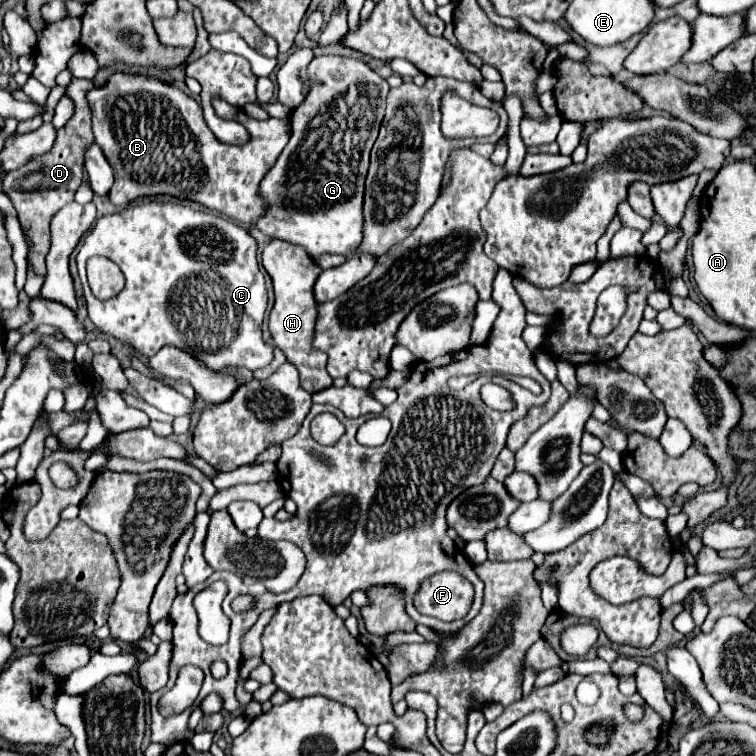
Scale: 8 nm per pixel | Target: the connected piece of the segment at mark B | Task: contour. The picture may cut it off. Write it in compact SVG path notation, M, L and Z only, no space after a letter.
M127 73L111 75L107 85L93 89L87 99L93 113L95 143L101 147L105 159L115 171L115 183L109 191L109 199L113 205L125 207L127 203L139 197L171 195L177 199L201 203L203 207L219 211L239 223L255 225L257 219L265 215L267 207L263 197L259 195L259 183L275 165L275 159L289 141L289 119L255 121L245 117L243 111L239 111L239 123L247 125L247 131L251 133L251 145L225 145L207 127L201 113L201 105L195 99L187 97L175 85L159 83L159 79L155 77Z

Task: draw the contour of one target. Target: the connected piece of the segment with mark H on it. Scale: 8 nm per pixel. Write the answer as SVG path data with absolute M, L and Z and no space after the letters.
M273 239L265 249L261 263L273 279L275 305L269 317L269 331L275 345L285 353L287 361L295 363L301 375L301 387L309 393L327 389L333 385L333 377L327 373L327 355L313 347L315 323L317 323L317 301L313 295L313 285L321 273L321 267L307 255L299 245Z

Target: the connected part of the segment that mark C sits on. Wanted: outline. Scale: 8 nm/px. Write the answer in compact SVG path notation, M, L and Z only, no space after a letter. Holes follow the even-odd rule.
M147 199L121 213L101 217L77 253L76 262L89 319L103 333L131 343L137 353L151 357L161 345L171 343L183 351L191 351L191 355L199 355L199 359L203 359L207 367L215 367L215 371L231 367L247 367L255 371L273 361L273 349L267 349L261 339L267 291L263 273L257 265L257 241L243 227L223 215L193 209L187 201L159 203ZM95 255L111 259L125 275L123 291L107 301L95 298L84 272L87 260Z

